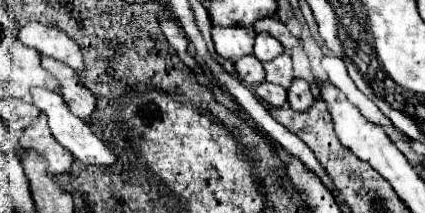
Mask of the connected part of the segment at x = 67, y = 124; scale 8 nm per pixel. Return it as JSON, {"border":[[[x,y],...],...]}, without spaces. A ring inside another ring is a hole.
{"border":[[[32,88],[30,90],[32,94],[32,104],[44,112],[48,116],[48,126],[50,126],[50,132],[52,136],[66,148],[74,154],[74,158],[78,158],[80,162],[84,164],[102,164],[102,166],[110,166],[116,162],[116,156],[102,144],[102,140],[90,130],[88,122],[78,118],[76,114],[72,114],[72,110],[68,110],[68,104],[64,102],[64,98],[58,94],[58,92],[52,92],[52,90],[44,90],[44,88]]]}

